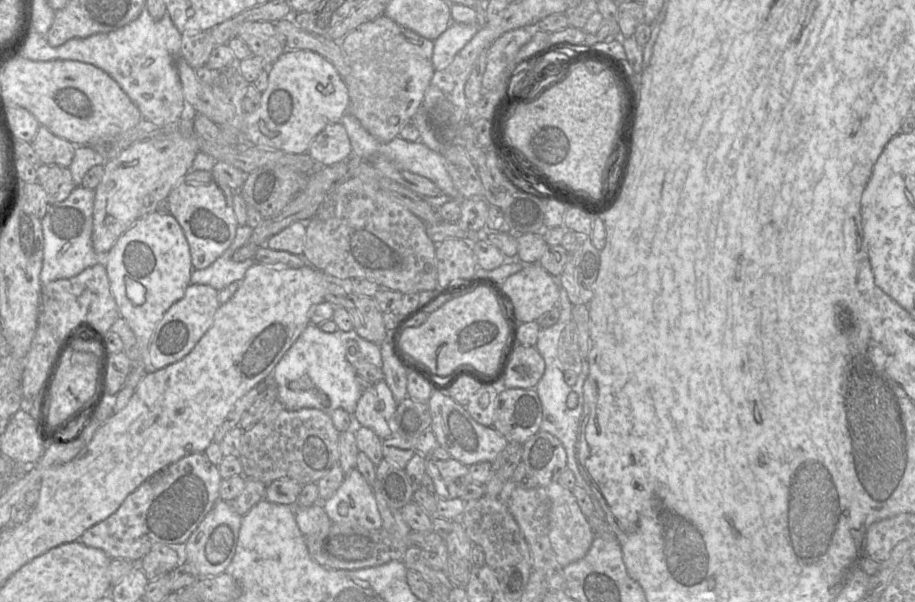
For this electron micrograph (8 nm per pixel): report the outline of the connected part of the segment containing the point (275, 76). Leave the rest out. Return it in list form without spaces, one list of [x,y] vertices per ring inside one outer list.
[[[310,50],[285,51],[268,67],[268,87],[257,109],[246,113],[240,131],[250,145],[303,154],[326,126],[341,121],[348,106],[346,83],[332,63]]]

